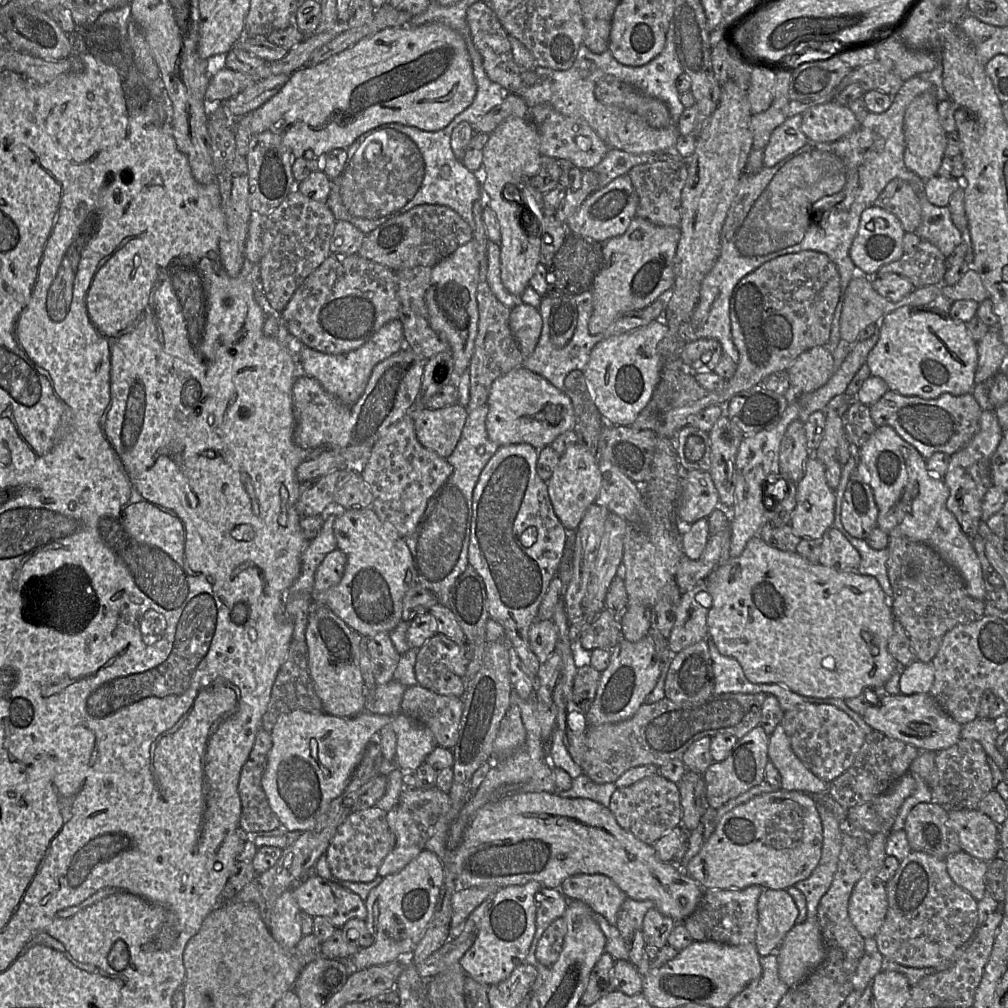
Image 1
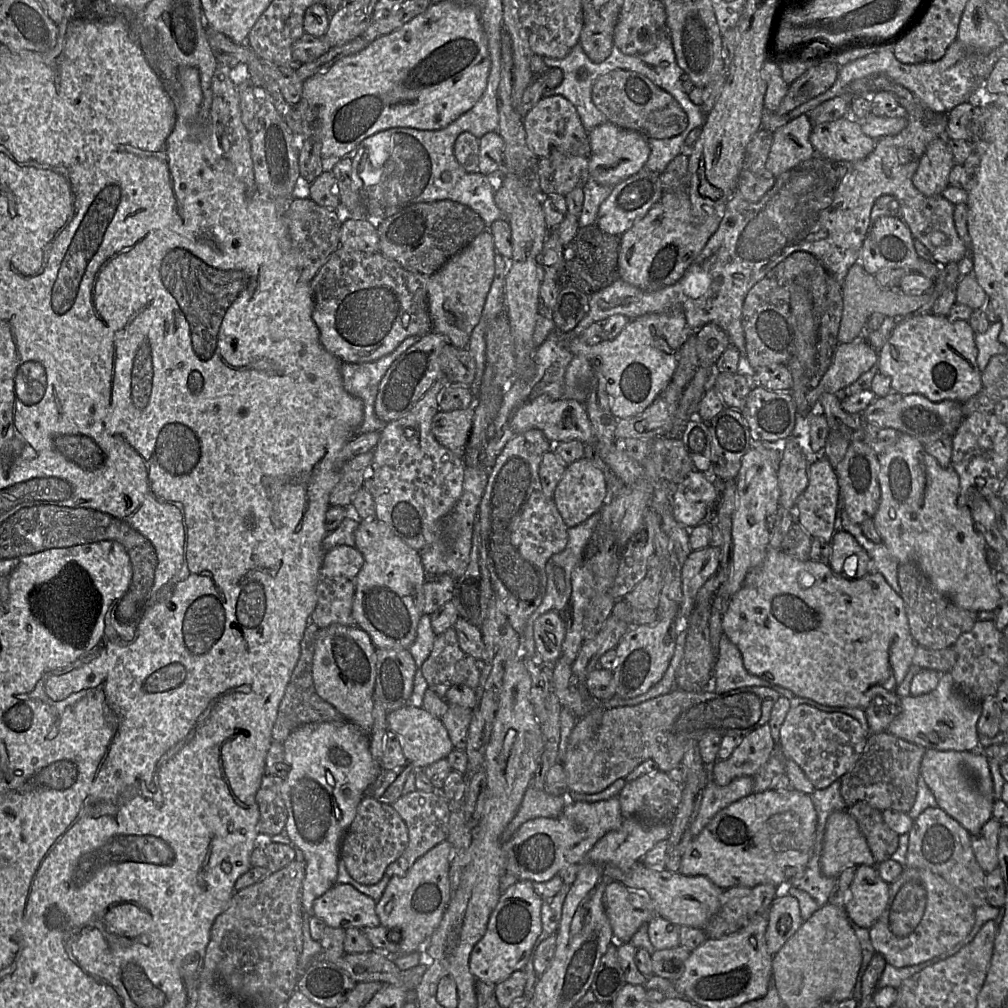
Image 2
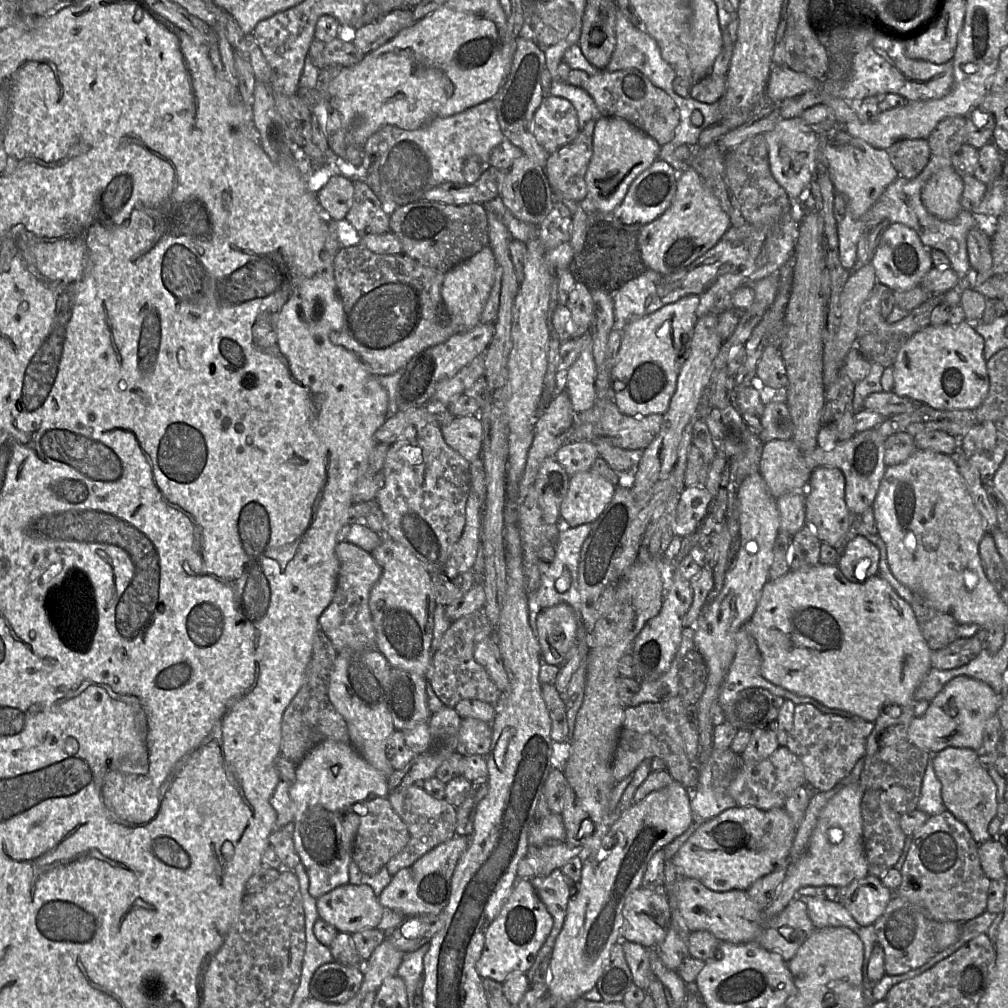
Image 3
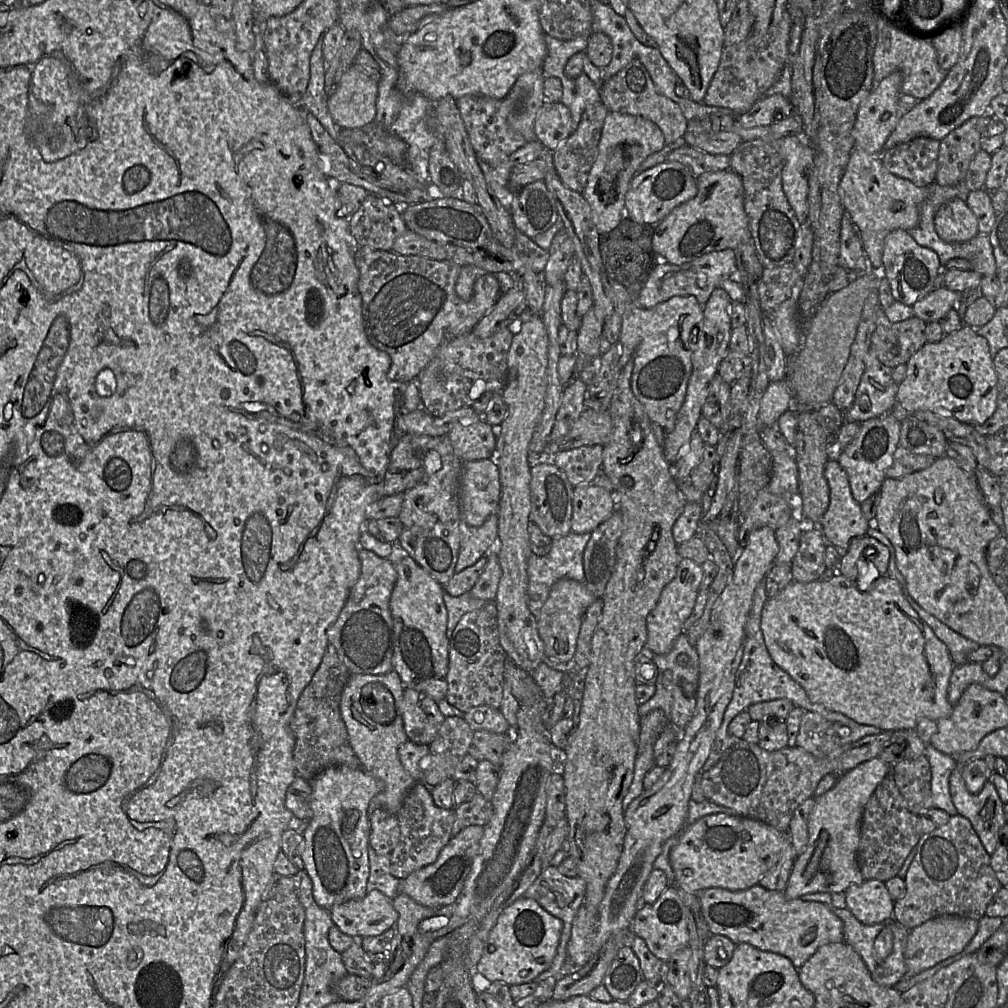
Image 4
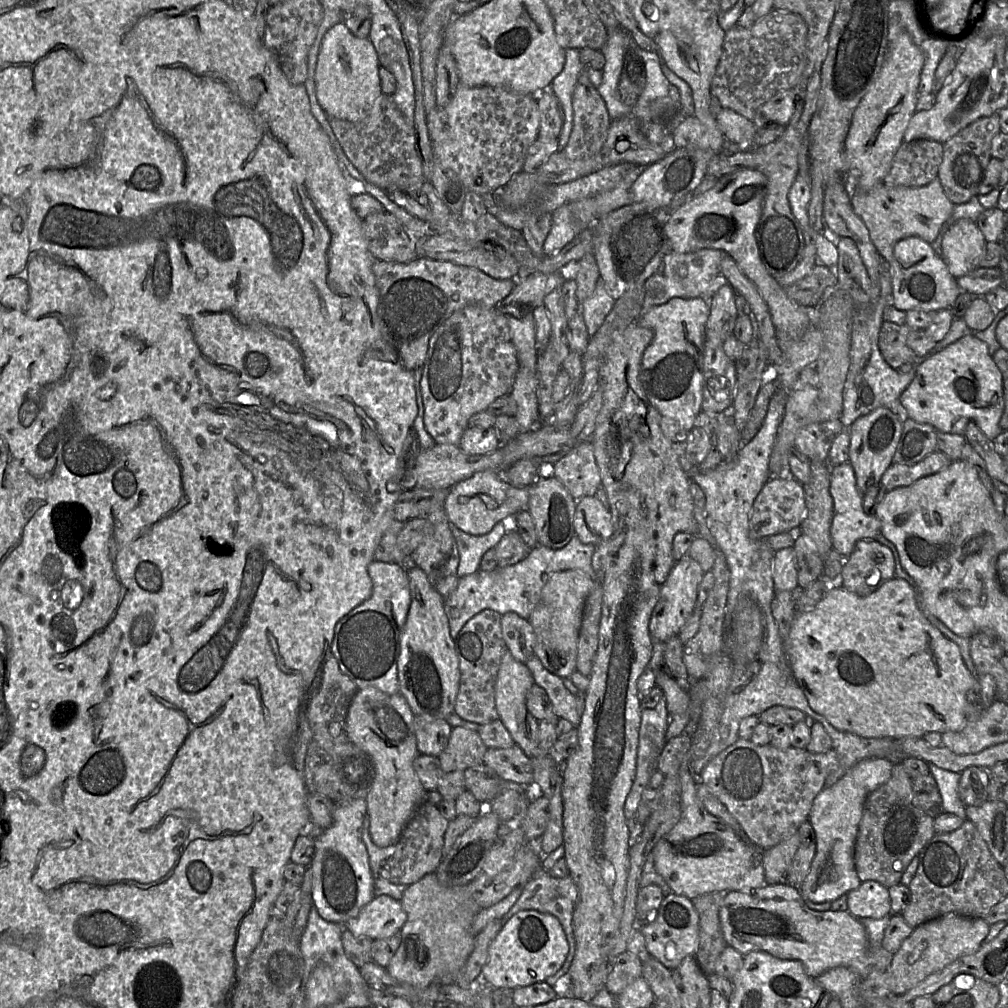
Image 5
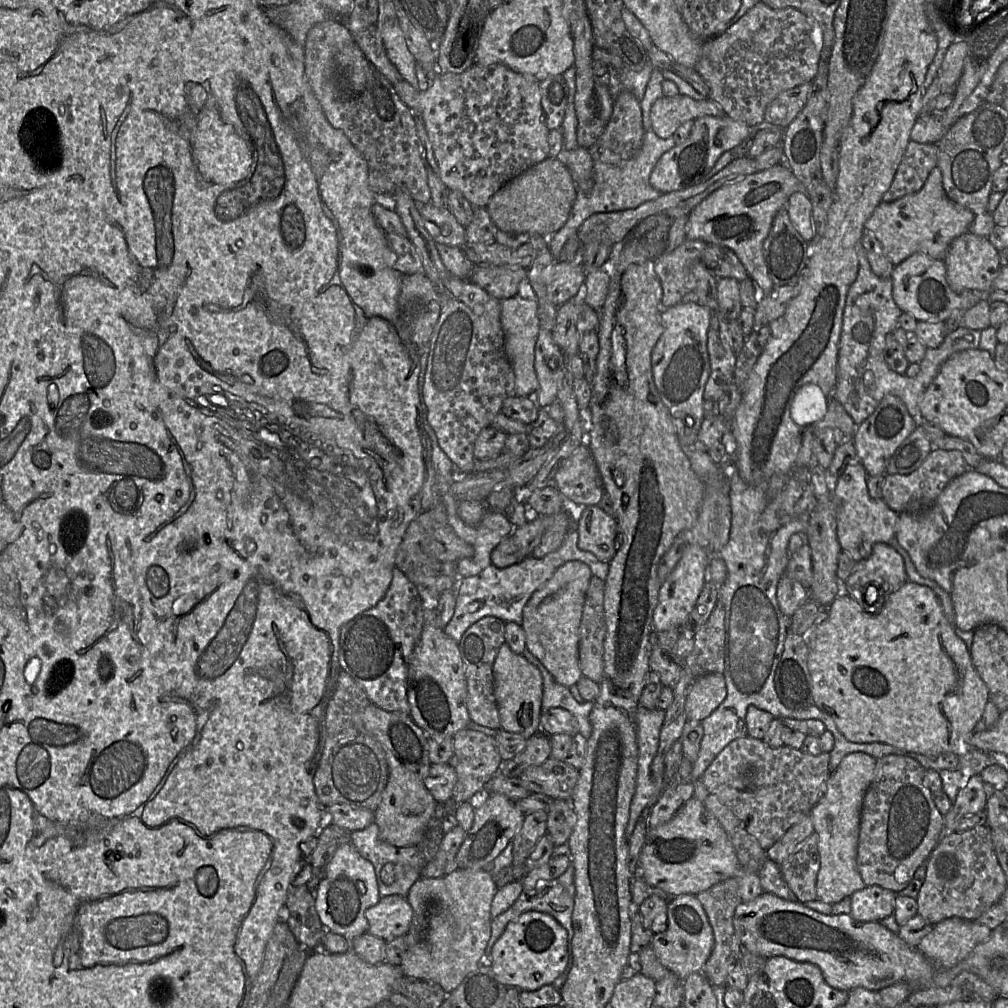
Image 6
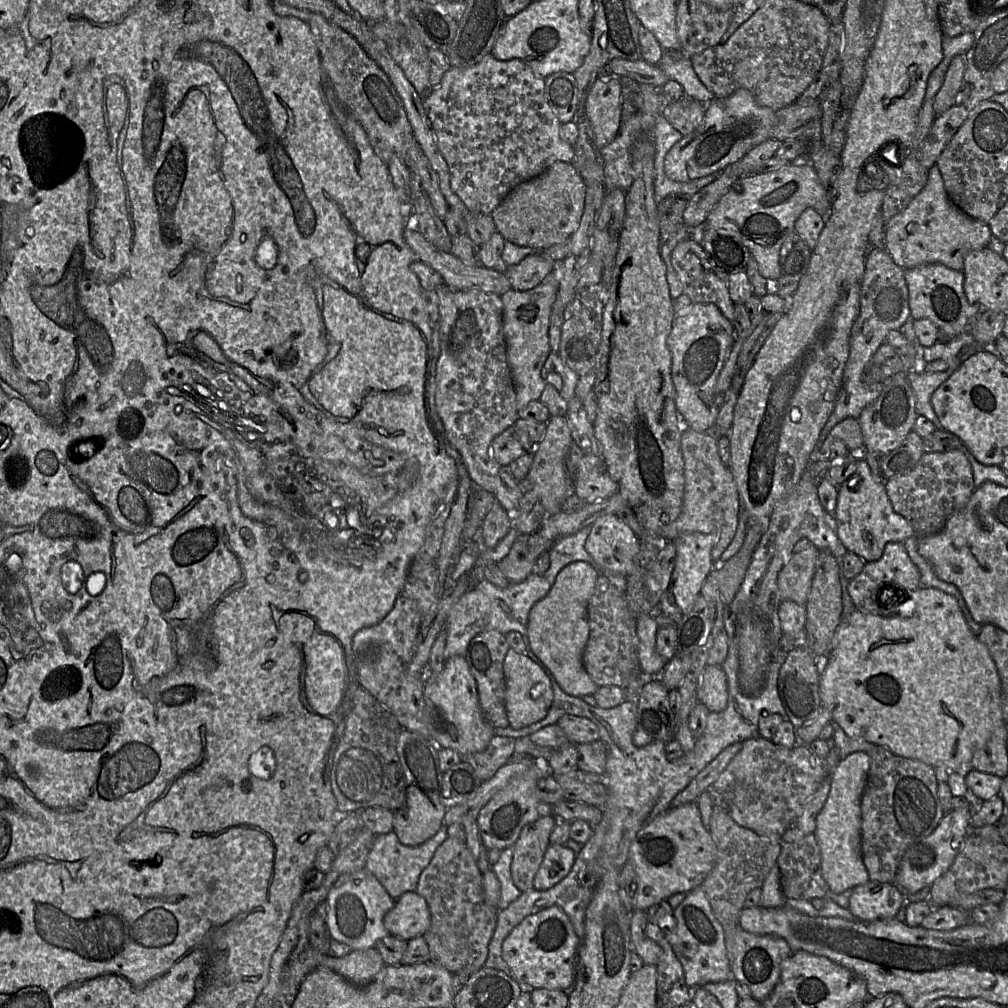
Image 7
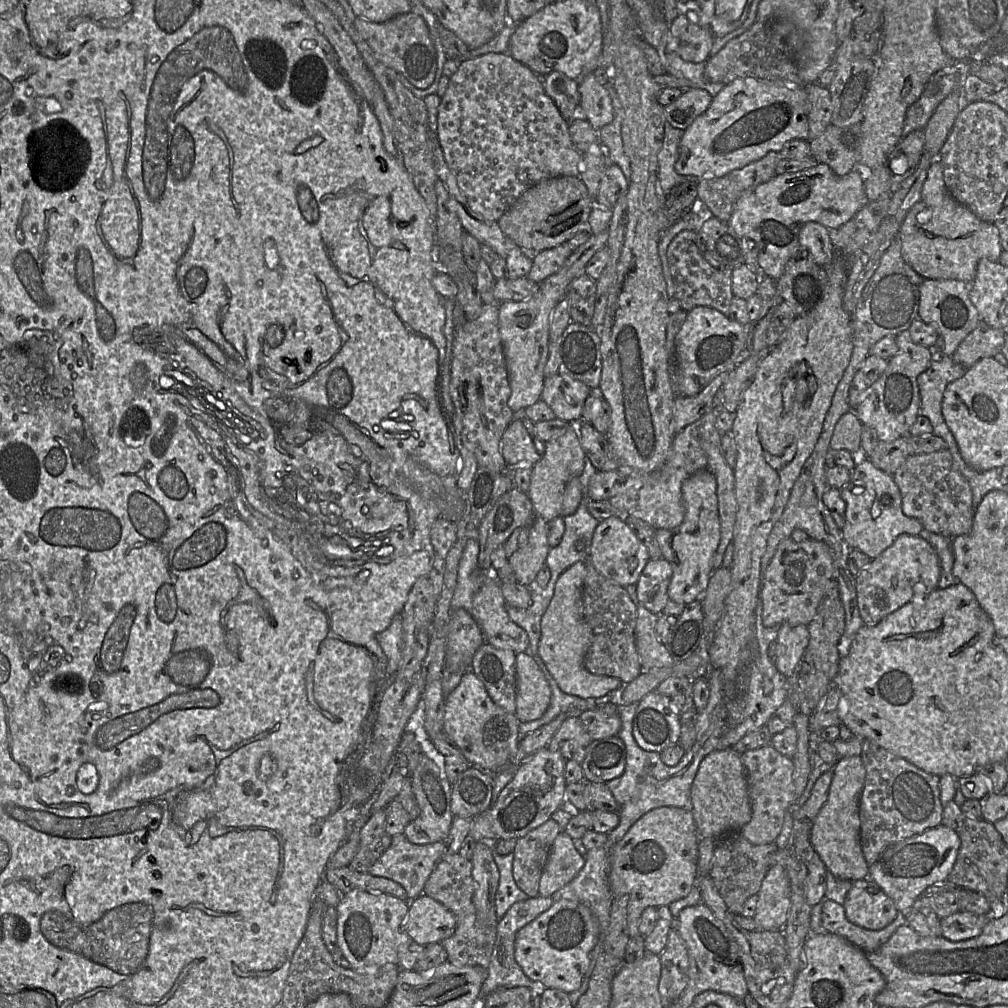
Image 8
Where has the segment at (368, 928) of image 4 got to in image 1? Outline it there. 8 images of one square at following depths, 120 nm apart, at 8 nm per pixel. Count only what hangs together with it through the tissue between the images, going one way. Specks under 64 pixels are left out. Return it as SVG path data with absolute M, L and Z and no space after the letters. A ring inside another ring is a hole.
M311 874L293 889L299 909L311 917L327 918L340 929L351 919L365 921L367 909L364 901L341 885Z

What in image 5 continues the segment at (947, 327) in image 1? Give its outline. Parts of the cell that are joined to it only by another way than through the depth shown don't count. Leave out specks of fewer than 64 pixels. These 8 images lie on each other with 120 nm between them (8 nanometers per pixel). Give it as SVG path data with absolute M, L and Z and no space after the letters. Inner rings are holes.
M973 334L963 336L923 360L916 367L915 377L901 394L900 400L911 419L929 424L938 432L964 435L969 422L975 423L992 441L1002 432L999 426L1005 407L1002 374L989 354L987 344Z

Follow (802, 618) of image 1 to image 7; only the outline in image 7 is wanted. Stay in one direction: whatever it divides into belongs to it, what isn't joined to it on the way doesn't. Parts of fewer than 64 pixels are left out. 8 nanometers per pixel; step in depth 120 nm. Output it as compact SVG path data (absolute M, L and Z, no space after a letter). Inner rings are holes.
M920 587L915 590L894 590L904 592L894 609L884 613L865 613L854 610L839 624L832 642L832 650L819 676L819 698L821 706L831 713L832 723L838 725L850 738L863 739L888 749L895 755L918 760L933 768L946 766L950 771L964 771L976 750L982 748L994 731L1006 724L1001 705L1001 681L993 658L985 644L979 641L969 628L957 599L936 588Z

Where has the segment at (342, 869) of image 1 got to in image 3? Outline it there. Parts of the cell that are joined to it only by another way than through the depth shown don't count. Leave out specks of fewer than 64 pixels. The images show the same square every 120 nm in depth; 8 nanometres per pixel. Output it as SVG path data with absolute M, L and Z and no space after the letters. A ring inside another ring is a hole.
M368 797L361 806L353 807L361 816L354 840L352 862L367 875L375 875L388 861L397 855L408 843L409 832L406 824L394 811L386 797Z

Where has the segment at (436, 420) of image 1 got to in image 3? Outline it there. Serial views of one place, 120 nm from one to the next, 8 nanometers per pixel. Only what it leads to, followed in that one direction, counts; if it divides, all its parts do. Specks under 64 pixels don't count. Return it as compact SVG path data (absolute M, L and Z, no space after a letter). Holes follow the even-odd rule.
M479 413L455 416L451 422L441 426L441 431L446 443L467 461L481 457L483 425Z

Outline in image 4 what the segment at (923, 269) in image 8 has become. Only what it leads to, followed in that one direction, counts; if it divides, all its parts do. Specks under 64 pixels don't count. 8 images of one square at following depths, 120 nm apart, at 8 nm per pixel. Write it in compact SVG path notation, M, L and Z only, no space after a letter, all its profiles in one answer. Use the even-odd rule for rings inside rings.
M854 148L840 181L840 195L844 209L850 214L860 237L863 250L873 268L879 270L879 280L885 276L882 261L885 238L894 230L908 231L919 219L919 208L929 194L928 187L916 186L908 179L889 172L882 163L881 155L868 154Z

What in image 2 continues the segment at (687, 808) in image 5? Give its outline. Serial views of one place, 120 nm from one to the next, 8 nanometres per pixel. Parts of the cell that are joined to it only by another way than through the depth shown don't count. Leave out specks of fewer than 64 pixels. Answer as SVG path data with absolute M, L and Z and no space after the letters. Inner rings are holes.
M773 789L751 793L719 811L685 851L679 872L686 876L705 876L723 890L732 887L754 887L771 884L777 888L789 886L793 878L801 877L812 856L817 826L817 813L811 795L796 790Z

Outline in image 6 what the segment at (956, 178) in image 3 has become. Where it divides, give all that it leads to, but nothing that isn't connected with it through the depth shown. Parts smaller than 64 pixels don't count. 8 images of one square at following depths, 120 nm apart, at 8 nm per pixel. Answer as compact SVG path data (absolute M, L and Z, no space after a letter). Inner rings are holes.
M970 231L952 240L943 262L949 284L958 294L963 290L992 291L993 281L1001 267L998 251L988 241L988 238L978 236Z

